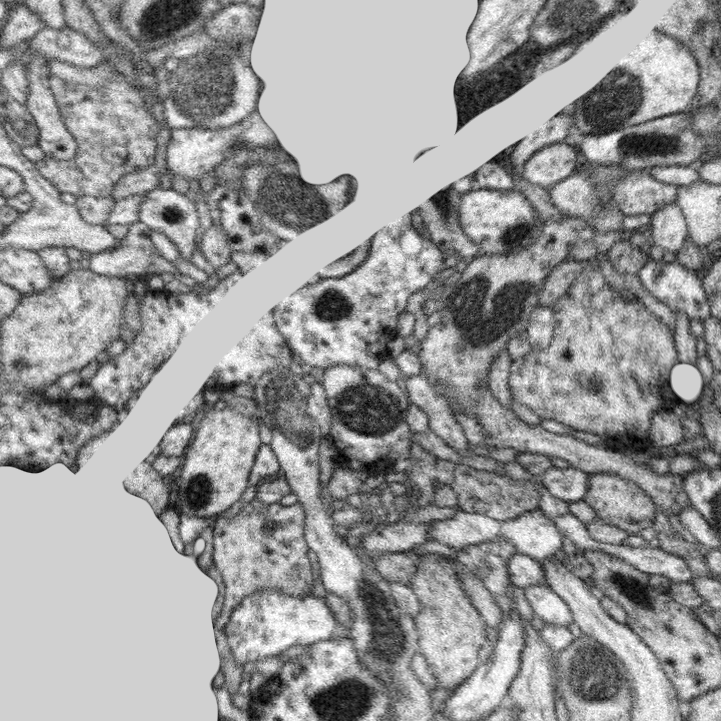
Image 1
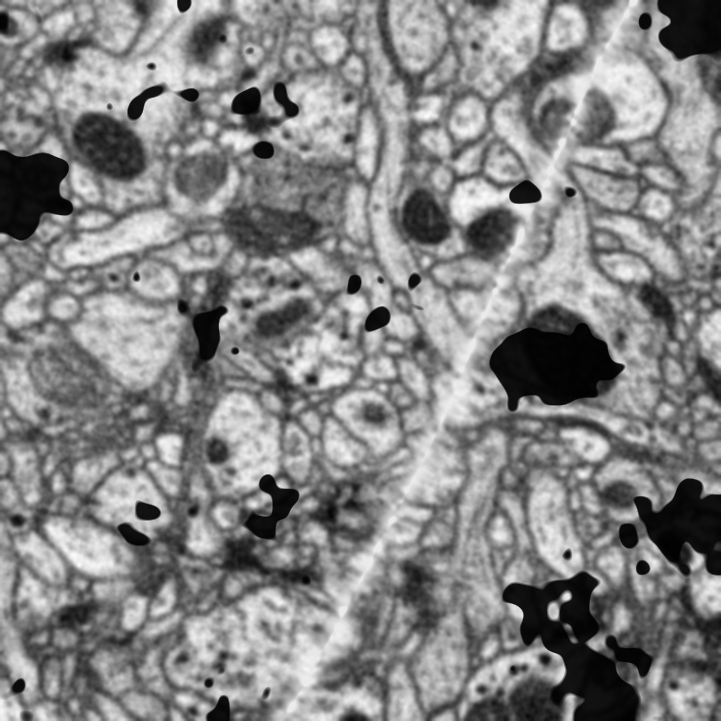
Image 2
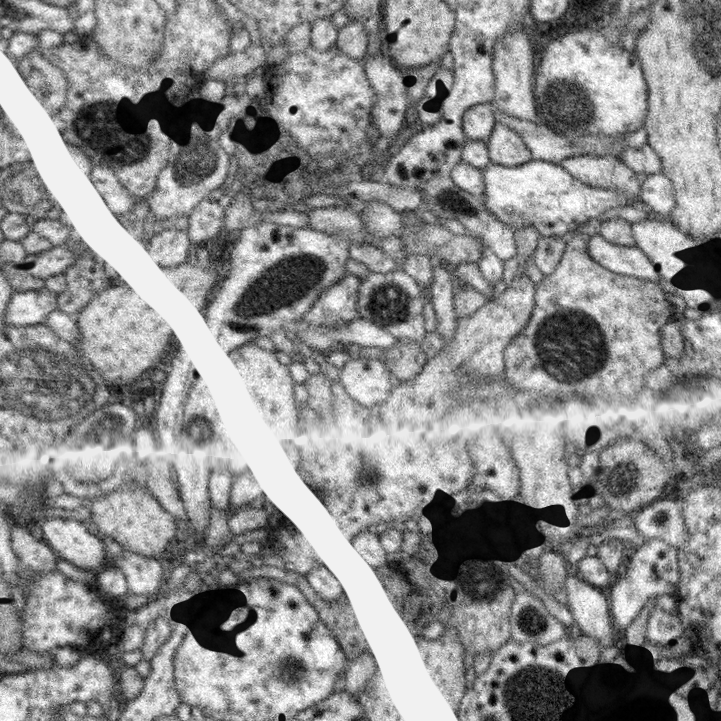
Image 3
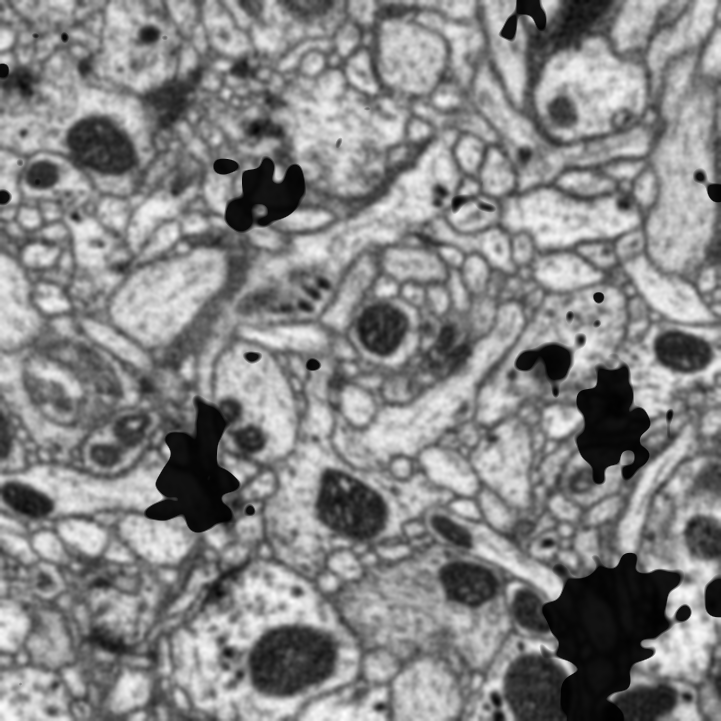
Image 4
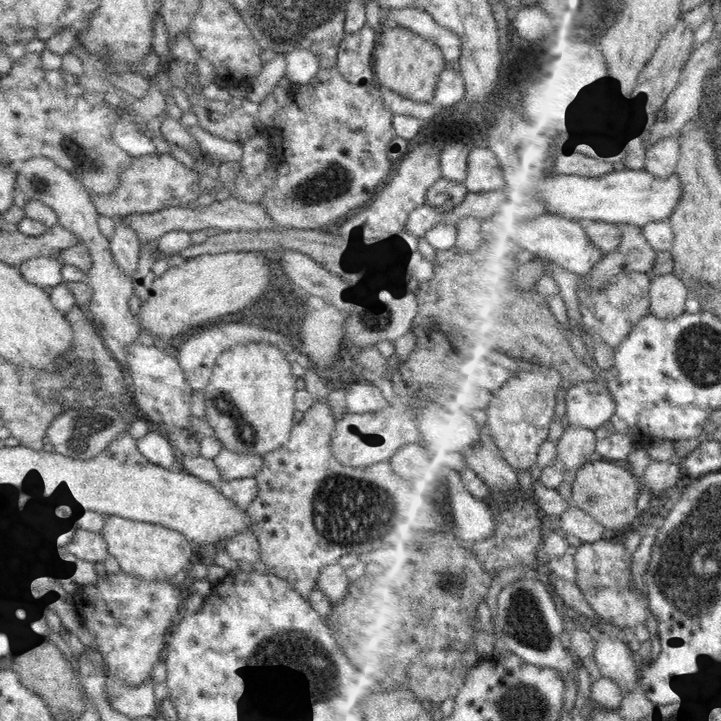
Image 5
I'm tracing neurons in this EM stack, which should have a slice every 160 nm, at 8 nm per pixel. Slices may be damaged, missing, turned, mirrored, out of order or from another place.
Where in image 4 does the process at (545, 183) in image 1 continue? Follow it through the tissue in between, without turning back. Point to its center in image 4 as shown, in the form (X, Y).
(496, 176)

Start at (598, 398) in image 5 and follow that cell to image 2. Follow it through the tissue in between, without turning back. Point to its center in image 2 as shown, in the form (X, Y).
(589, 445)

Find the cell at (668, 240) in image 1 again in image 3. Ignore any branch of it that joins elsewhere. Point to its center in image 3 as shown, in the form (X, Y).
(656, 191)

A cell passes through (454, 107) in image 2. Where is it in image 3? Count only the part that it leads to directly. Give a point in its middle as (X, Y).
(478, 121)

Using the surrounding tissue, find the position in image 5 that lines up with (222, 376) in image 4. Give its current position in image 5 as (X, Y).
(216, 384)

